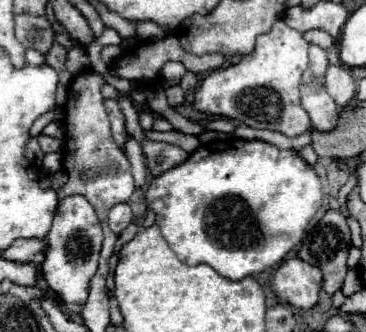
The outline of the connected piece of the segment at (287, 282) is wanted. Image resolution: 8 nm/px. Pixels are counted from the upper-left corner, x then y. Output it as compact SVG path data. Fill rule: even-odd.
M288 258L276 270L272 288L278 298L296 308L312 308L322 288L322 272L300 258Z

